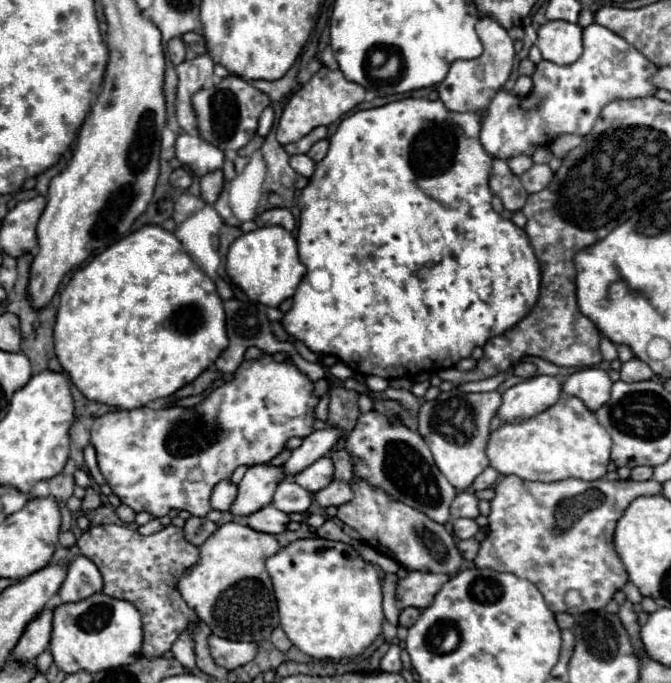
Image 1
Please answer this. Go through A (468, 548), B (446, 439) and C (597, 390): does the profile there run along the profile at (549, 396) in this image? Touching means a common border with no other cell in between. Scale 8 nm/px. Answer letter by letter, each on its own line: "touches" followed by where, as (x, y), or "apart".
A: apart
B: touches (500, 404)
C: touches (561, 387)

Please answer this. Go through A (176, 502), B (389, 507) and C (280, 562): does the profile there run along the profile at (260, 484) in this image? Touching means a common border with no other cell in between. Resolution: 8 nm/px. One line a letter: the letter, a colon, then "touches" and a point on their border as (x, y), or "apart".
A: touches (258, 463)
B: apart
C: apart

